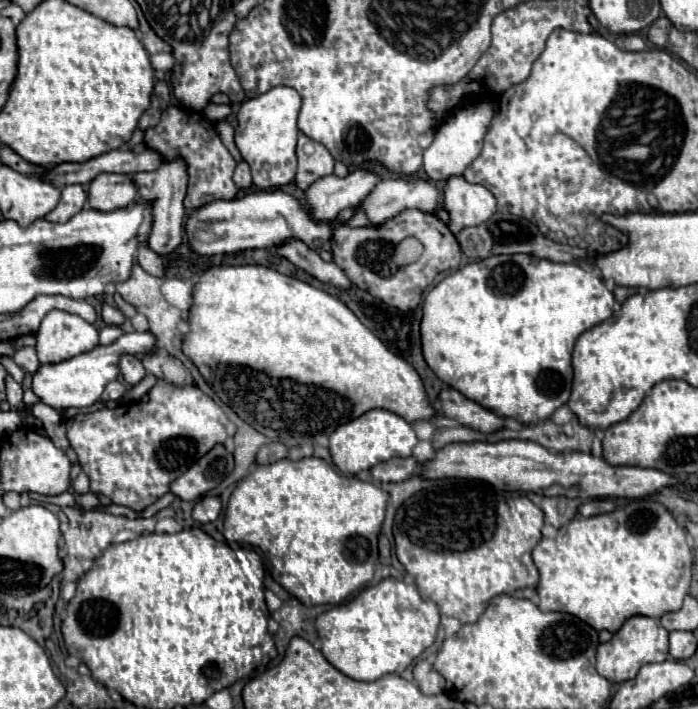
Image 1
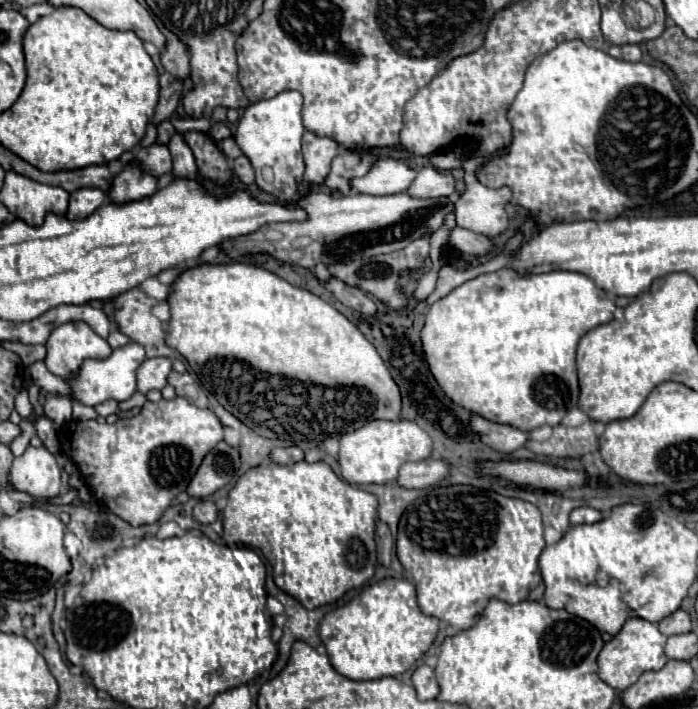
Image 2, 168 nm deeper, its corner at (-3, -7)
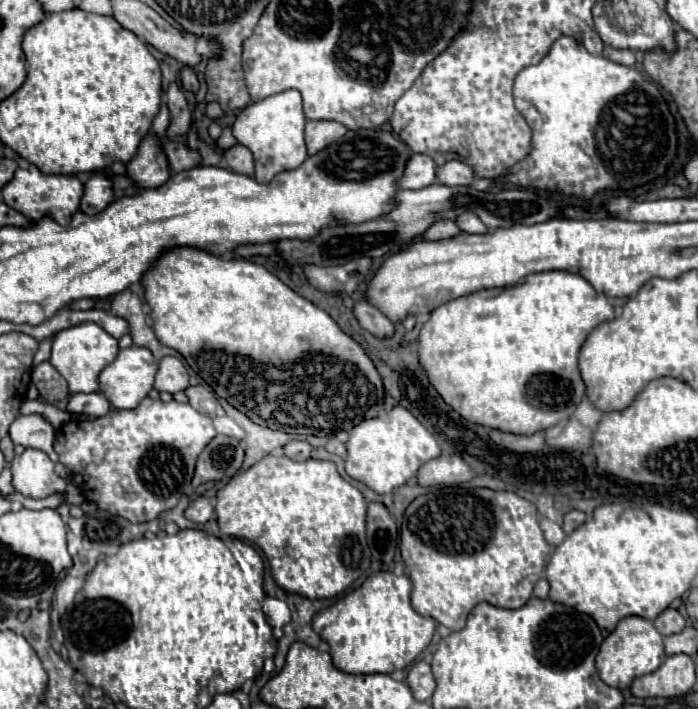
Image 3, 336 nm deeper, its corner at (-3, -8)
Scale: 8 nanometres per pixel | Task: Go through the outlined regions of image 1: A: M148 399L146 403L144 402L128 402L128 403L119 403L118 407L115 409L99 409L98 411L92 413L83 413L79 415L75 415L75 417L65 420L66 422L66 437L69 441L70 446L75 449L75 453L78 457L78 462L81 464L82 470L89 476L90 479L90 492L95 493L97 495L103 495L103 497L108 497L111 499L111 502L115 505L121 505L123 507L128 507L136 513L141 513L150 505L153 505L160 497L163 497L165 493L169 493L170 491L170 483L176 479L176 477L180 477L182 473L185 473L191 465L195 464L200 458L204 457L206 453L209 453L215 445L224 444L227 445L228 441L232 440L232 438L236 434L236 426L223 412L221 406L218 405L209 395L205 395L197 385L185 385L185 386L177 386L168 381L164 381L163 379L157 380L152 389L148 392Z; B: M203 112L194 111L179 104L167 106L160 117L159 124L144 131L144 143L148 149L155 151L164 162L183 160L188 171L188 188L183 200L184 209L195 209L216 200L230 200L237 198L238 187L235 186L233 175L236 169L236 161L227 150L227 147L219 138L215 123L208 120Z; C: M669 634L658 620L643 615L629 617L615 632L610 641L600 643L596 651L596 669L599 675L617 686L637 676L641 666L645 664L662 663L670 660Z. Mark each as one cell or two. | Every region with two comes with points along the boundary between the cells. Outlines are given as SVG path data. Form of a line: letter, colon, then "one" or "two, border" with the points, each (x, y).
A: one
B: one
C: one

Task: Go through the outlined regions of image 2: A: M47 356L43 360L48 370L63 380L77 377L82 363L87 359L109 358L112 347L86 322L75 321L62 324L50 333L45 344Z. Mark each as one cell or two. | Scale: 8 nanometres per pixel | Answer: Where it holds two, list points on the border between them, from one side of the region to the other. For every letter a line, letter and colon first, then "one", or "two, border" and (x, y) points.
A: one

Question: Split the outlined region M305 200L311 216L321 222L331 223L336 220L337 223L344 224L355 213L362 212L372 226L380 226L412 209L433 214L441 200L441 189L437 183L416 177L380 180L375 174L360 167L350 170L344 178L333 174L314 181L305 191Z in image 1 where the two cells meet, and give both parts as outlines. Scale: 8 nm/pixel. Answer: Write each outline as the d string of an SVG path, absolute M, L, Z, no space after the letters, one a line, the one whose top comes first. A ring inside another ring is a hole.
M363 167L350 170L344 178L326 175L305 191L306 206L314 219L331 223L342 209L358 205L379 180Z
M416 177L383 179L375 184L375 188L372 189L358 205L351 205L351 207L342 209L342 212L338 213L336 222L344 224L350 221L350 219L355 216L355 213L362 212L367 216L367 220L370 221L372 226L380 226L394 217L401 215L401 213L412 209L418 209L418 211L423 211L423 213L433 214L440 200L441 189L437 183L432 181Z

